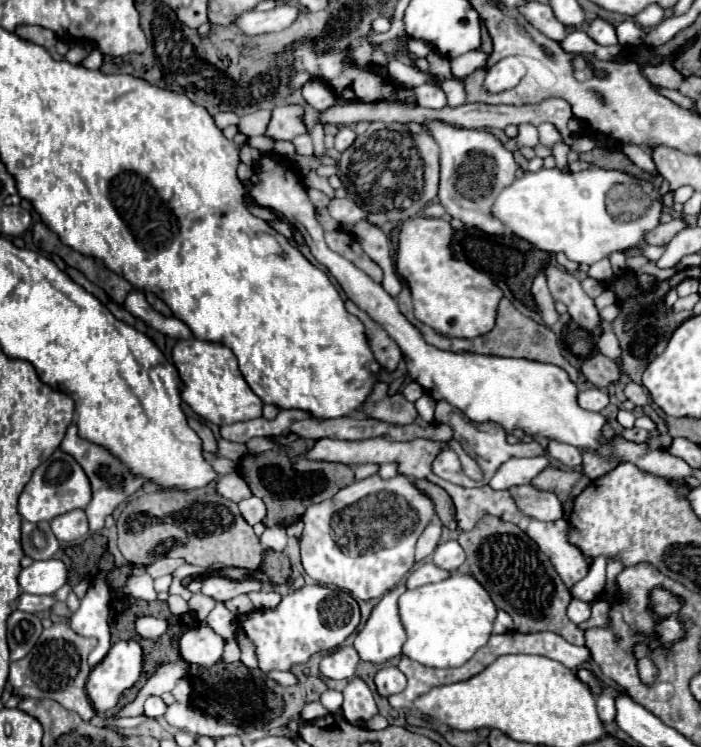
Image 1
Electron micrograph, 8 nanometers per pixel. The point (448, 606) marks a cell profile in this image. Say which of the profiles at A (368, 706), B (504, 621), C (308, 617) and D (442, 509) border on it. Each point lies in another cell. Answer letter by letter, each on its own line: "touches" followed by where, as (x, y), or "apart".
A: apart
B: touches (494, 621)
C: apart
D: apart

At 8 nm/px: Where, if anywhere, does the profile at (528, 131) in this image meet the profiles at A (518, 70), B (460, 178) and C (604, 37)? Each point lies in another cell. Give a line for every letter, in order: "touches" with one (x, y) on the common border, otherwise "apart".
A: apart
B: touches (506, 147)
C: apart

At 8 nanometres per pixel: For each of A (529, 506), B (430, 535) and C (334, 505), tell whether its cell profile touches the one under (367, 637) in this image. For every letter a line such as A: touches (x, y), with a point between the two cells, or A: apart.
A: apart
B: apart
C: touches (389, 590)

